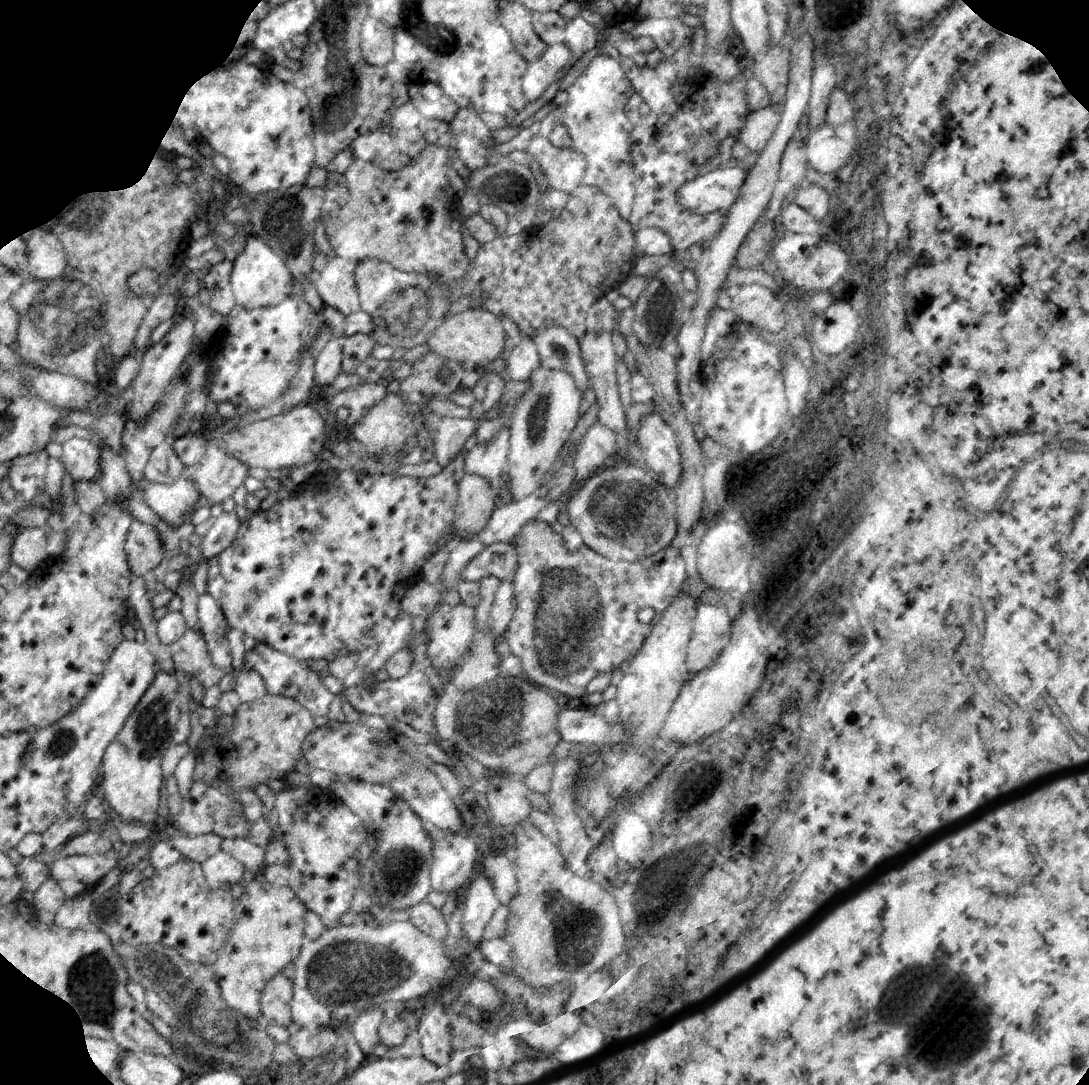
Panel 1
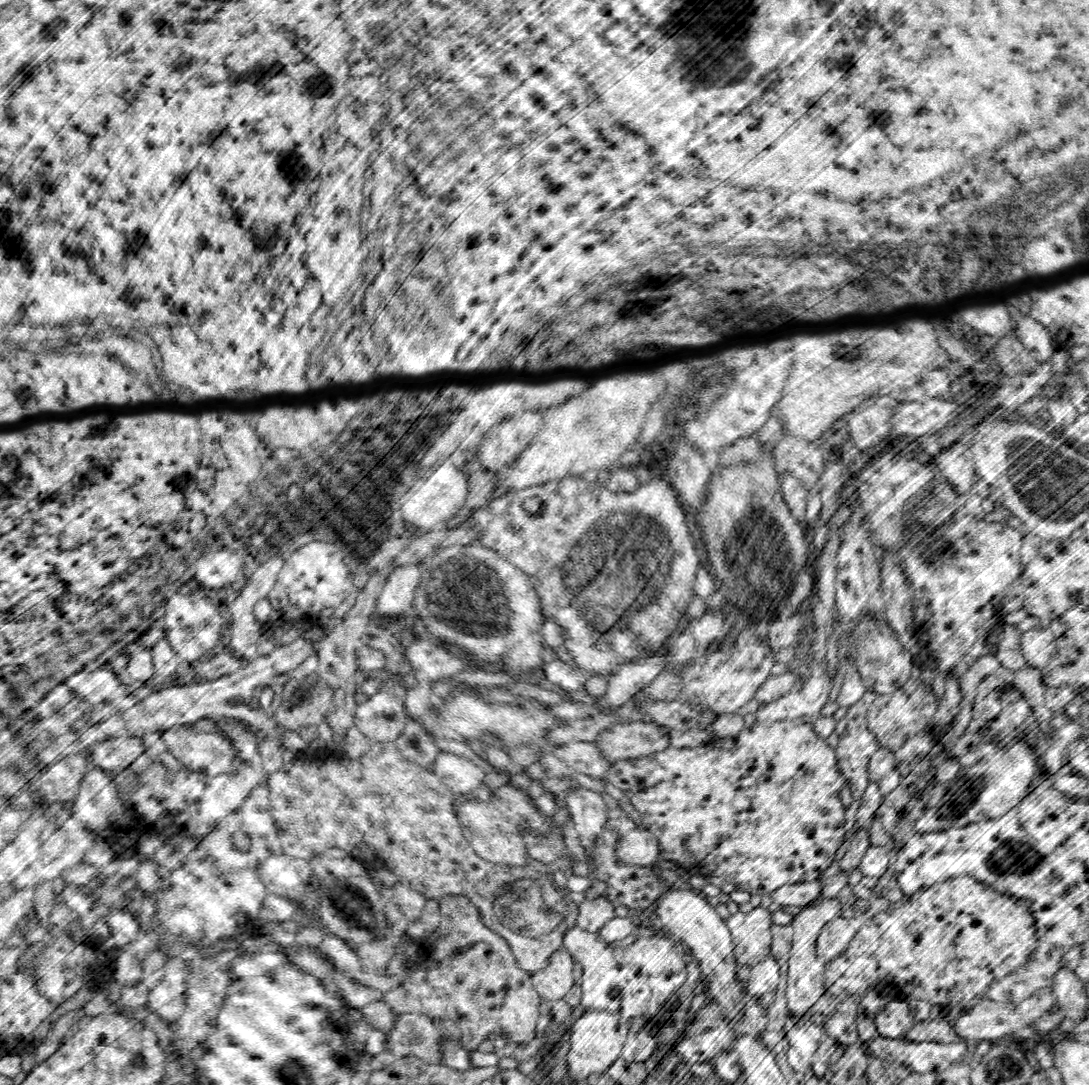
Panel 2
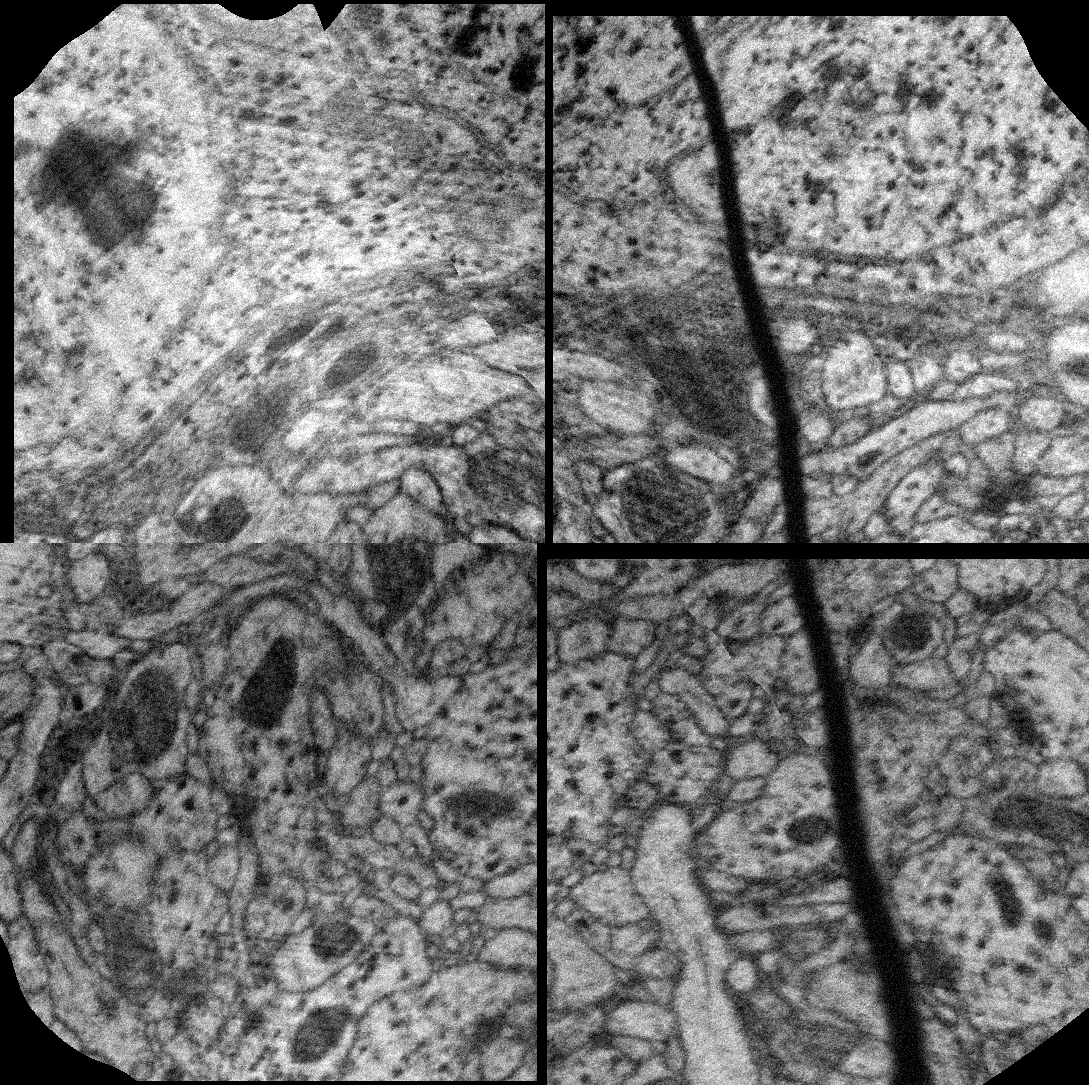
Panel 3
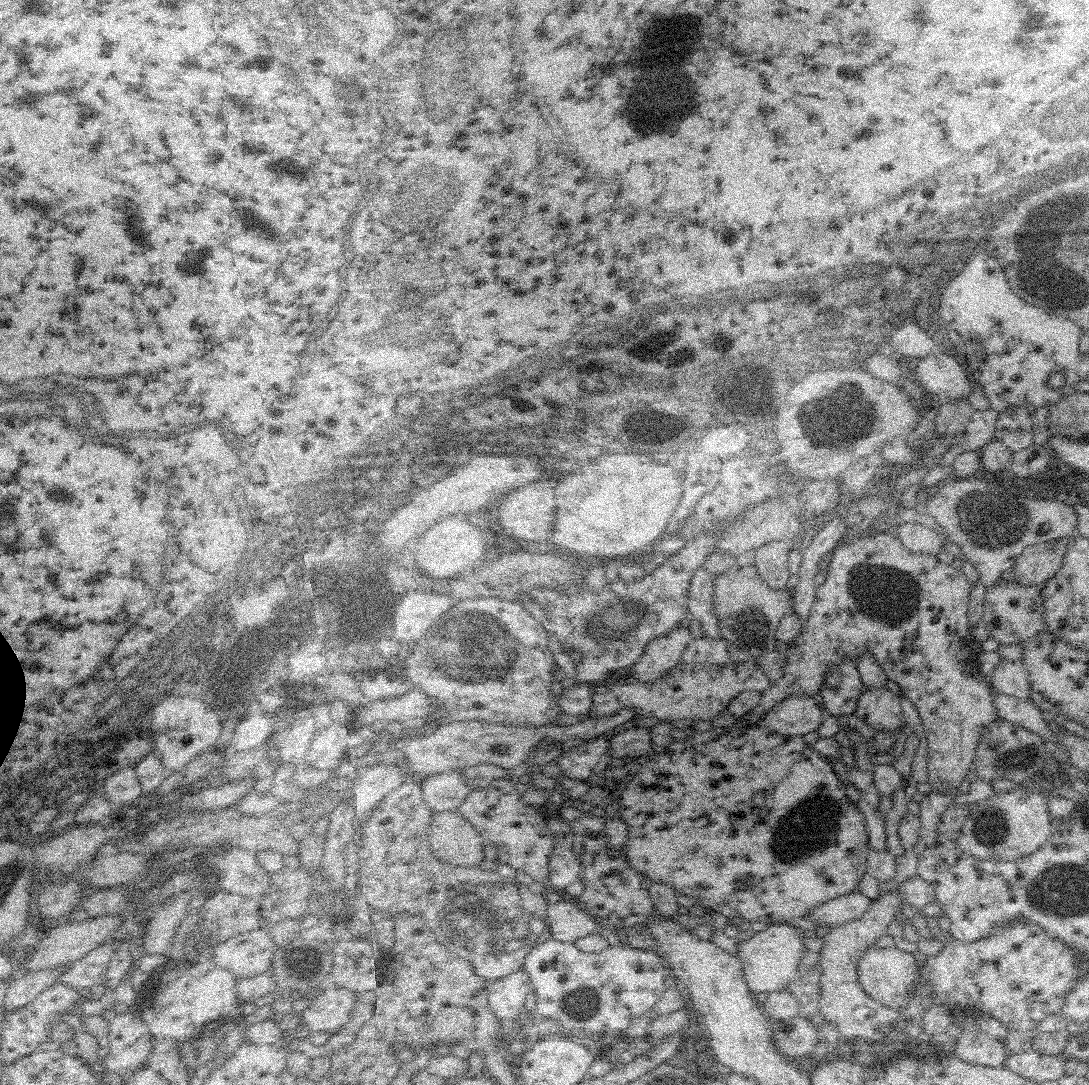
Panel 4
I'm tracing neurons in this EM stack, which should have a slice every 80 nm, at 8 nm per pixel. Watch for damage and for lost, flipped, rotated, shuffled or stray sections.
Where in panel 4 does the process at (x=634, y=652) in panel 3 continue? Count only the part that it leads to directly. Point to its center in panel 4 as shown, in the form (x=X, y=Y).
(x=581, y=764)

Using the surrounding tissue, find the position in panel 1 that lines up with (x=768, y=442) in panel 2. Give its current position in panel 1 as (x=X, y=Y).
(x=536, y=794)

